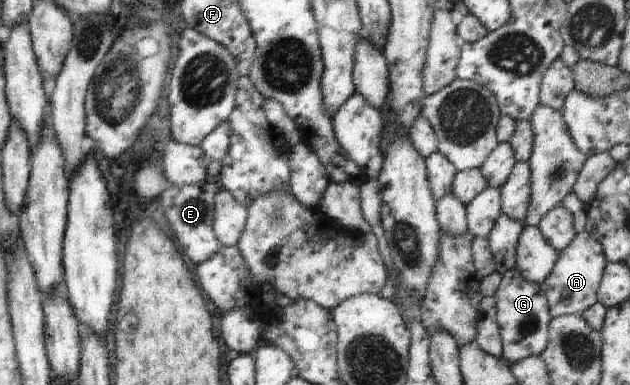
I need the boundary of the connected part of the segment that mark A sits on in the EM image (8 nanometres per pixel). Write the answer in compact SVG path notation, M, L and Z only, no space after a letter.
M585 229L559 252L560 257L550 271L550 275L539 285L548 302L550 317L583 314L598 302L597 293L607 261L602 246Z

